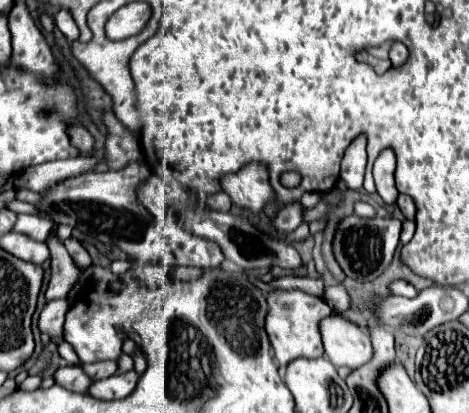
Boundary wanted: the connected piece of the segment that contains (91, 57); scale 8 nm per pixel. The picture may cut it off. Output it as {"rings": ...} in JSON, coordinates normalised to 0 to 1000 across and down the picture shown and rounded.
{"rings":[[[316,51],[316,61],[286,90],[273,90],[273,94],[260,94],[260,99],[235,99],[230,90],[222,90],[222,70],[213,70],[209,61],[200,65],[200,94],[192,104],[154,104],[154,133],[166,143],[166,153],[200,186],[205,201],[217,206],[217,215],[243,240],[243,274],[247,283],[256,288],[256,298],[286,317],[286,327],[294,327],[299,317],[299,278],[294,278],[294,264],[290,264],[290,230],[286,230],[286,196],[277,186],[277,172],[273,172],[273,143],[281,138],[281,123],[307,104],[311,94],[320,94],[324,85],[333,85],[333,65],[337,65],[341,51]]]}

